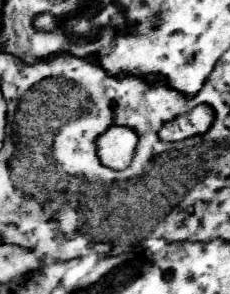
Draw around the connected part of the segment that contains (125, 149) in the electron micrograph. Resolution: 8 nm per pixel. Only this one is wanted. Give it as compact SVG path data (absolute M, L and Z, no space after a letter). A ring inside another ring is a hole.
M111 125L105 133L101 133L95 139L97 157L105 167L113 171L123 171L129 167L137 143L139 143L139 135L135 133L135 129L127 125Z

